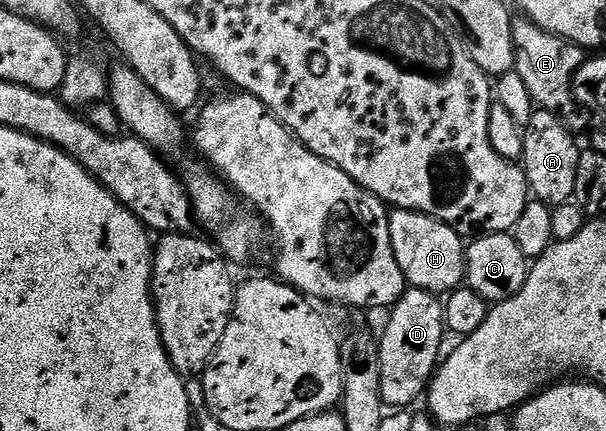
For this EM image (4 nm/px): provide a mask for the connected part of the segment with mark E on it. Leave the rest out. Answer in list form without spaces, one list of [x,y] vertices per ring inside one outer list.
[[[525,18],[514,20],[512,26],[514,39],[514,62],[528,94],[532,94],[535,105],[547,112],[556,112],[563,118],[570,118],[576,109],[574,99],[574,76],[586,63],[588,56],[577,44],[557,36],[555,32],[544,30],[536,22]]]

